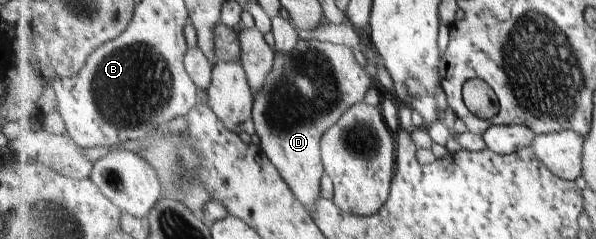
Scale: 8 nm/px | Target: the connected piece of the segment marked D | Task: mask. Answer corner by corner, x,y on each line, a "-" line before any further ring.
301,39
290,53
278,52
275,55
273,69
266,78
265,86
255,95
252,120
260,145
310,213
315,213
317,199
322,197
321,179
325,167
321,158
321,137
355,103
364,101
372,81
374,79
368,75
360,55
348,45

